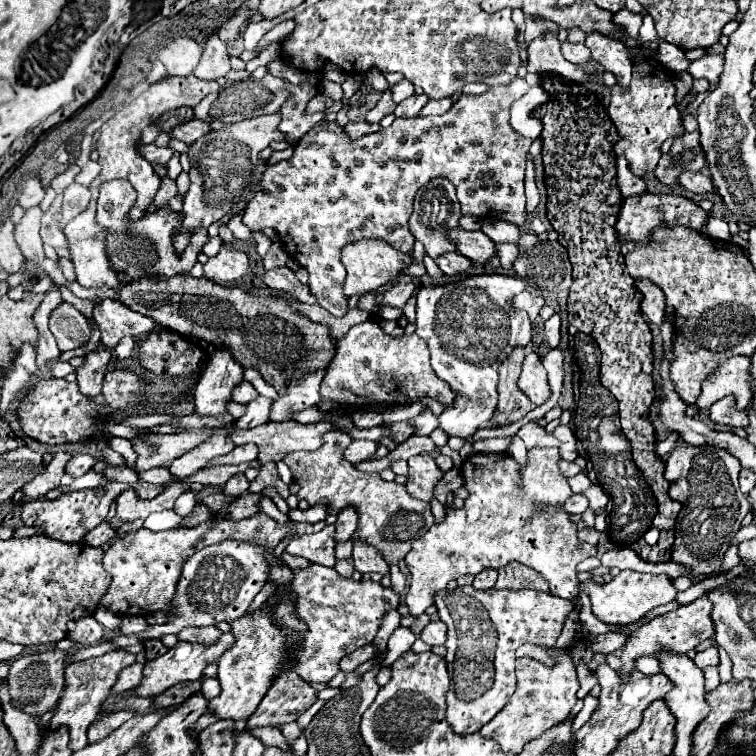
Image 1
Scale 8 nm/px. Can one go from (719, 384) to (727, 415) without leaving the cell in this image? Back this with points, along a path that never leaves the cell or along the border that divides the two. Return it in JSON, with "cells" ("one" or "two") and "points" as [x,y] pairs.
{"cells":"two","points":[[709,410],[712,408],[712,405],[714,403],[717,403],[719,400],[725,399],[726,397],[733,395],[734,407],[738,411],[746,411]]}

